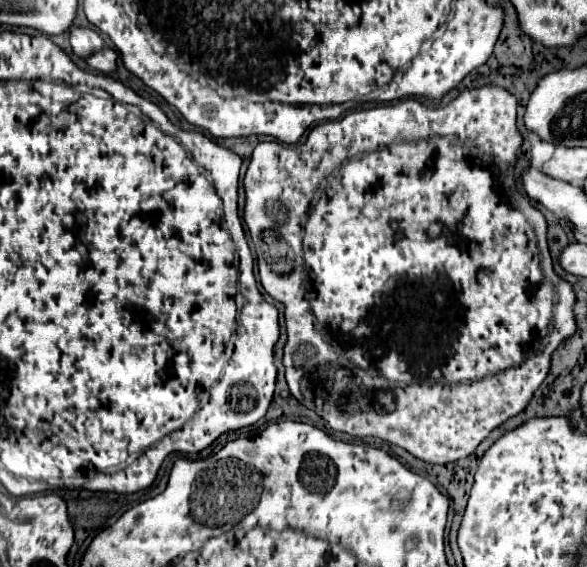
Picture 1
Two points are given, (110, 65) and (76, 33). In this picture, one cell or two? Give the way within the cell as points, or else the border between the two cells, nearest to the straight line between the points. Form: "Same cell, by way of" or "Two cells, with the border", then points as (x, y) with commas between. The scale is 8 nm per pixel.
Two cells, with the border (86, 60), (86, 58), (89, 58), (91, 57), (91, 55), (94, 55), (95, 53), (101, 51), (101, 49), (104, 49), (104, 46), (108, 44)

